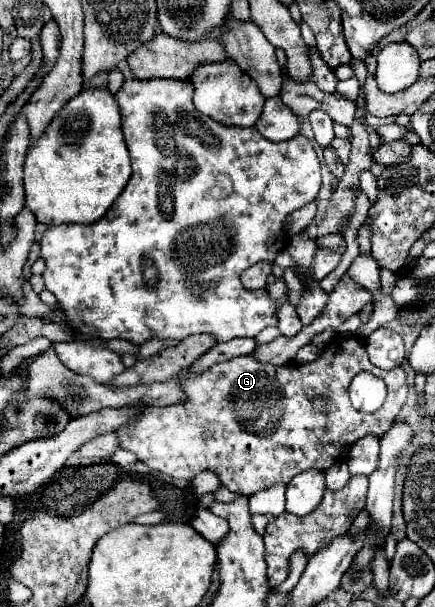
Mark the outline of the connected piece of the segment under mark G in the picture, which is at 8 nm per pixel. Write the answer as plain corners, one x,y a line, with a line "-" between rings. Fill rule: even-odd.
340,335
334,339
340,339
340,343
338,341
328,343
322,349
320,357
312,363
272,365
272,363
258,363
254,355
240,355
216,363
204,373
192,373
184,369
178,379
178,385
186,397
168,407
142,407
140,411
136,411
128,419
128,423
124,423
114,431
120,441
120,449
134,453
138,461
144,463
146,467
170,475
174,479
194,479
198,473
212,469
220,475
220,483
224,487
228,487
230,491
238,491
242,495
254,495
256,491
262,491
278,481
290,483
290,479
300,471
330,469
338,461
340,447
344,443
352,445
354,441
370,433
380,437
390,427
392,419
396,419
398,411
406,401
406,391
408,391
406,375
402,367
382,371
368,361
366,347
358,337
-
360,371
370,371
378,375
380,379
384,379
388,387
388,397
382,409
374,413
356,411
348,403
348,385
352,377
-
314,395
324,395
332,399
332,407
328,409
328,413
320,413
312,409
310,399

